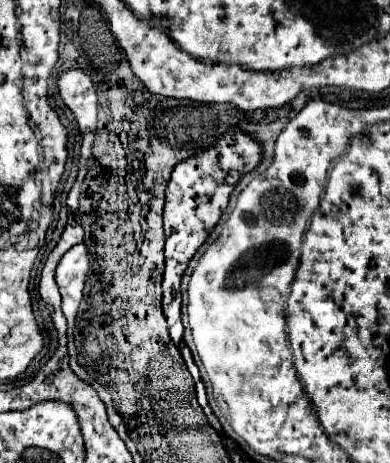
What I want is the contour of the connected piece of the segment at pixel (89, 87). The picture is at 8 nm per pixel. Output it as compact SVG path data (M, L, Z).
M69 69L59 77L59 93L73 111L85 143L93 143L93 137L87 137L97 127L97 91L91 77L81 69Z

